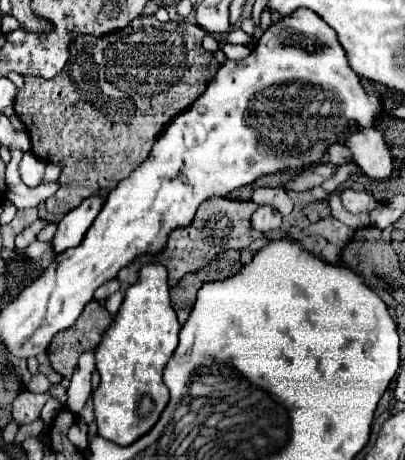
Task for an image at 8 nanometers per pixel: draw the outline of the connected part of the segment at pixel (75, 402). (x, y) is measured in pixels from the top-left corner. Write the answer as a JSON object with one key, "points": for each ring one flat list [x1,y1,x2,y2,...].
{"points":[[94,349,86,351,80,355,76,371,70,379,70,387,68,387,68,409,72,413,80,413,80,409,84,407,84,403,88,401,88,395,92,391,90,387,90,377,92,371,96,369,96,359,94,359]]}

